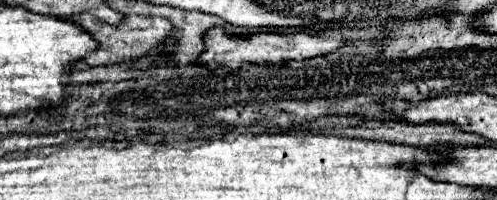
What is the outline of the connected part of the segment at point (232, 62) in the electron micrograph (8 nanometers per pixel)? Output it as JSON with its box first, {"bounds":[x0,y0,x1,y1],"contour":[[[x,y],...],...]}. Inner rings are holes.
{"bounds":[199,27,343,69],"contour":[[[221,27],[209,29],[205,33],[205,51],[199,57],[199,63],[217,67],[217,65],[227,65],[231,69],[241,67],[241,63],[279,63],[285,59],[309,59],[317,55],[327,55],[335,51],[339,45],[343,45],[343,37],[339,33],[333,33],[331,37],[317,37],[317,35],[307,35],[303,31],[261,31],[255,35],[229,35]]]}

